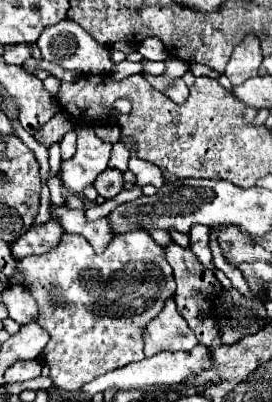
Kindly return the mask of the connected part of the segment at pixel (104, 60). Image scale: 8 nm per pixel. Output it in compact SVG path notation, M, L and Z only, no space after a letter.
M71 19L59 21L57 25L51 25L49 29L43 29L37 45L39 45L45 61L53 61L63 69L81 71L83 74L102 74L103 72L109 73L113 67L109 48L99 45L89 33L85 33L81 29L81 25L77 25Z

